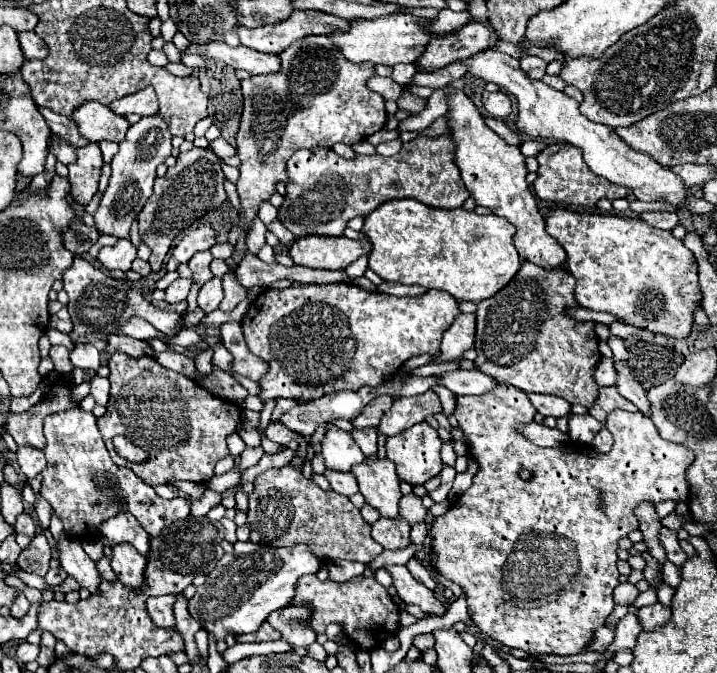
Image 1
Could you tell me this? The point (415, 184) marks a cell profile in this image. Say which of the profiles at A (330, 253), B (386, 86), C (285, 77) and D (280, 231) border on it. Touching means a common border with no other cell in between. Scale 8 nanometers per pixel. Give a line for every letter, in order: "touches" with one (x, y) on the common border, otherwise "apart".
A: touches (320, 235)
B: apart
C: touches (296, 152)
D: touches (286, 228)

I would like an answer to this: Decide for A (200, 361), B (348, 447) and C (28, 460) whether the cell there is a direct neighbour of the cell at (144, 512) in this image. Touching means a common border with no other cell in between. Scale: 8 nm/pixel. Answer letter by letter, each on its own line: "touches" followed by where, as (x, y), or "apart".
A: apart
B: apart
C: touches (46, 460)

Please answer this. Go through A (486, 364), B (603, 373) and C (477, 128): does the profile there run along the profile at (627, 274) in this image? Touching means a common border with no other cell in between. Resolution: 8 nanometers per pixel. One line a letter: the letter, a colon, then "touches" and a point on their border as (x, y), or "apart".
A: touches (573, 285)
B: apart
C: touches (556, 241)

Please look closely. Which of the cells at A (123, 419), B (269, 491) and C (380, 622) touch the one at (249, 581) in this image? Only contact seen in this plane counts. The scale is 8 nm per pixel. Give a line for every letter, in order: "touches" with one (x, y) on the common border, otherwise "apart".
A: apart
B: touches (289, 546)
C: touches (296, 584)

